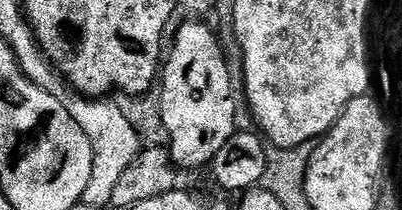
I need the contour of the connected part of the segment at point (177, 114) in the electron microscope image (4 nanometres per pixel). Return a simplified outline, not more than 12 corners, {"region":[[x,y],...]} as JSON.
{"region":[[182,25],[161,65],[161,119],[179,171],[237,132],[218,35]]}

